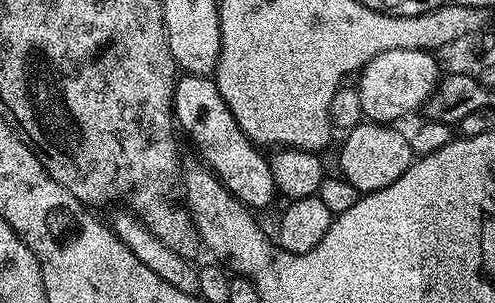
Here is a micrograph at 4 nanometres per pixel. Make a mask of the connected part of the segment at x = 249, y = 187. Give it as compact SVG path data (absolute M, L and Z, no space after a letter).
M183 75L176 80L173 121L178 132L183 132L191 140L192 147L199 152L203 160L200 162L215 174L215 178L241 204L252 211L260 211L277 197L270 160L266 156L262 157L259 154L262 152L241 131L211 77Z

